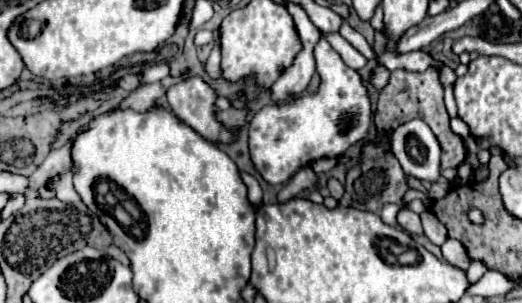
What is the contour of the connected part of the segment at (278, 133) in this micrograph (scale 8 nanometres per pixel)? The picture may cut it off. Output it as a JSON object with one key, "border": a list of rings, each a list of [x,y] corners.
{"border":[[[324,38],[316,44],[314,58],[316,72],[322,78],[318,92],[312,96],[300,96],[292,102],[264,106],[248,124],[250,156],[256,170],[268,184],[286,182],[314,160],[344,154],[350,146],[364,142],[372,128],[368,88],[356,70],[348,68],[340,54]]]}

